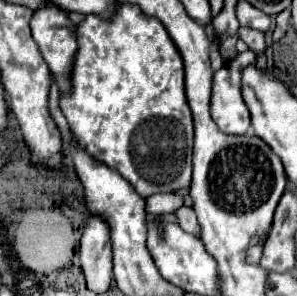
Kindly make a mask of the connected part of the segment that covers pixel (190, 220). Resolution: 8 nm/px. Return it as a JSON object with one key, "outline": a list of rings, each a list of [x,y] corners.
{"outline":[[[183,205],[183,207],[179,207],[179,209],[175,211],[175,215],[177,215],[177,219],[179,219],[179,227],[181,227],[181,229],[185,229],[187,233],[193,233],[193,235],[199,237],[197,217],[195,217],[195,211],[193,211],[191,207]]]}

